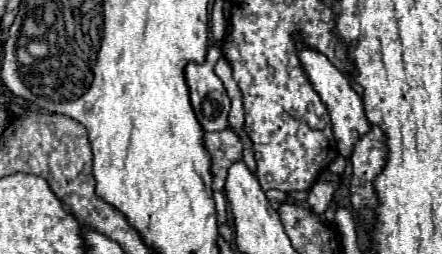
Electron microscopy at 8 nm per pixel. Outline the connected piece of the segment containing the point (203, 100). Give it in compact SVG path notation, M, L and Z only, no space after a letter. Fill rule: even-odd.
M212 45L208 48L206 60L202 64L190 62L184 68L192 110L200 126L208 132L228 128L230 98L222 86L222 80L214 74L214 64L221 56L221 50Z

